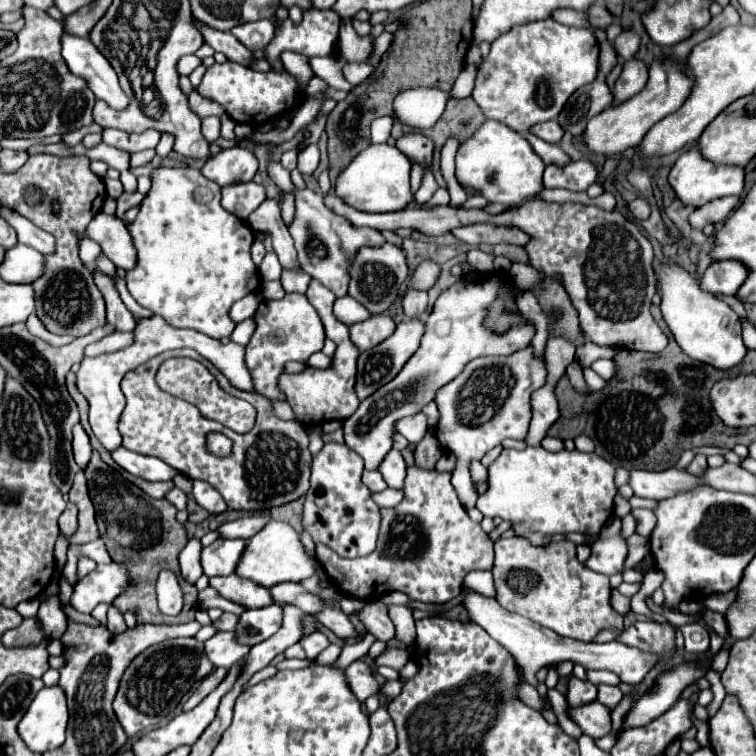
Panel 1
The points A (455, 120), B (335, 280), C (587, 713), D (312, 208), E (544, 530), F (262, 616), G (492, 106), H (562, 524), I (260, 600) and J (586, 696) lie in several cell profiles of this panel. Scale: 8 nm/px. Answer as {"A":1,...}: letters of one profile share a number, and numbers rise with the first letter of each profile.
{"A":1,"B":2,"C":3,"D":2,"E":4,"F":5,"G":6,"H":4,"I":7,"J":8}

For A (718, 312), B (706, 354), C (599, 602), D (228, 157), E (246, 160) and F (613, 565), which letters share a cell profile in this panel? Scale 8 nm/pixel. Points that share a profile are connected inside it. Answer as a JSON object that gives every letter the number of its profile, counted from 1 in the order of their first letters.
{"A":1,"B":1,"C":2,"D":3,"E":3,"F":4}

